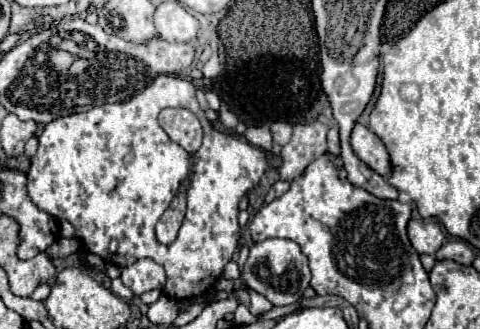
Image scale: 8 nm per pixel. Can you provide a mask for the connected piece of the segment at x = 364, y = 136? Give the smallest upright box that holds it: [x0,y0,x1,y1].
[351,124,393,178]

